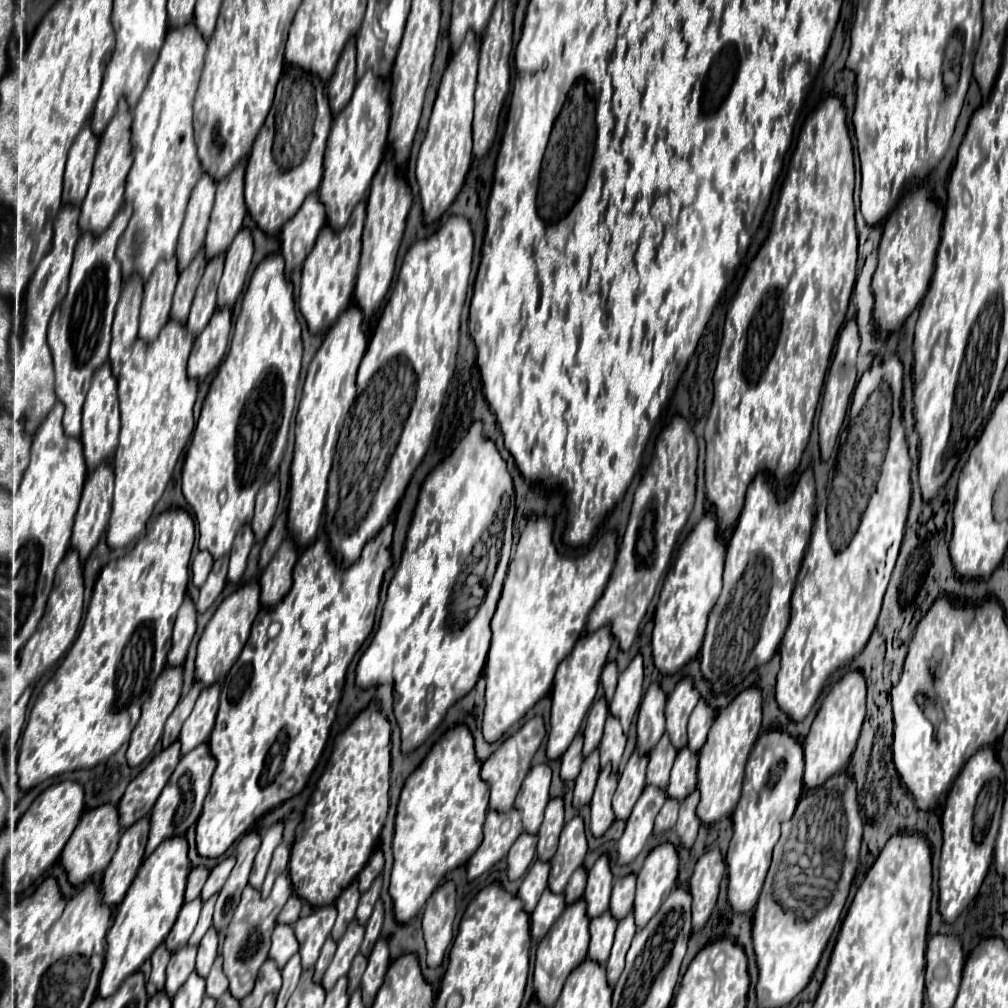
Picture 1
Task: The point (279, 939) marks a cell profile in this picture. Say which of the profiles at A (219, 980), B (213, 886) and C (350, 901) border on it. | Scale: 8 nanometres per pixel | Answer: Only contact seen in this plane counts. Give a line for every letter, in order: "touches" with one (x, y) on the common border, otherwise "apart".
A: apart
B: apart
C: apart

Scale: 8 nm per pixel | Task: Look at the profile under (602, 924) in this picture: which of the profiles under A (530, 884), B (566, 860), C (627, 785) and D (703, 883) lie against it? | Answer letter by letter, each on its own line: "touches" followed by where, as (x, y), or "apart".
A: apart
B: apart
C: apart
D: apart

